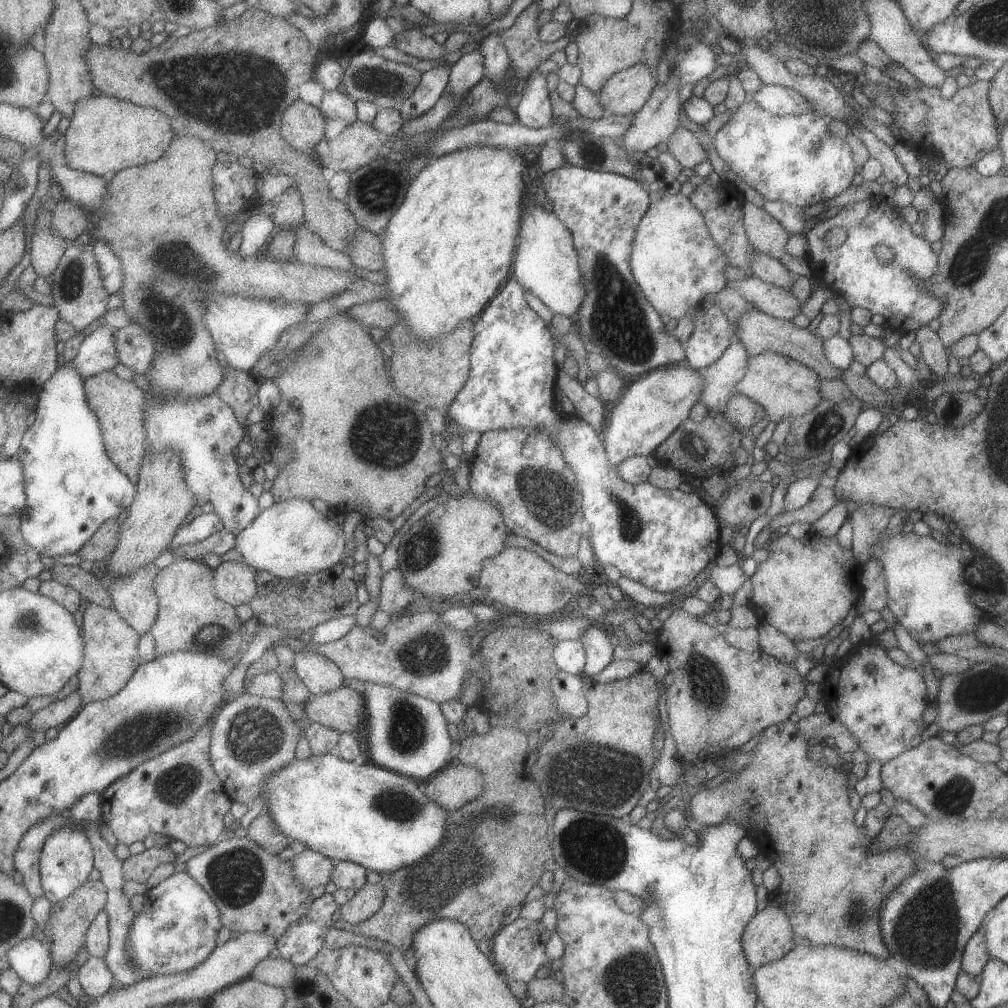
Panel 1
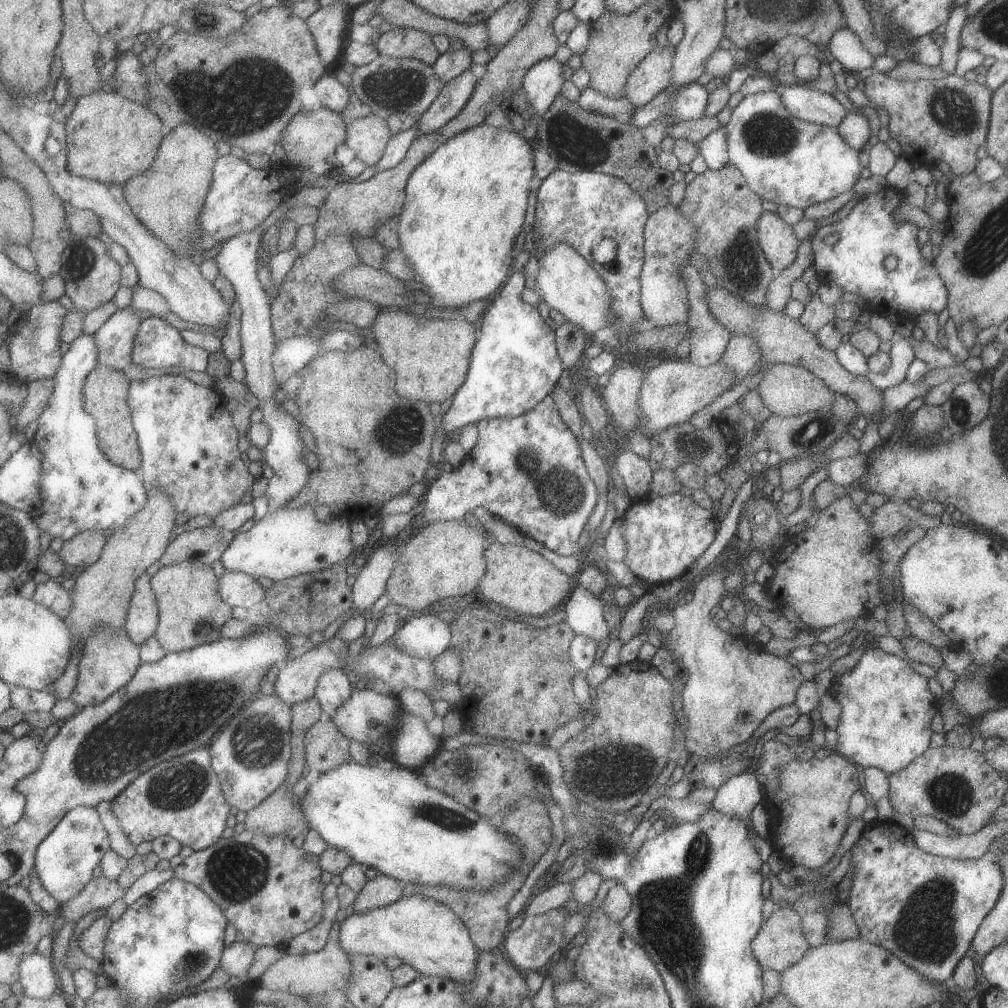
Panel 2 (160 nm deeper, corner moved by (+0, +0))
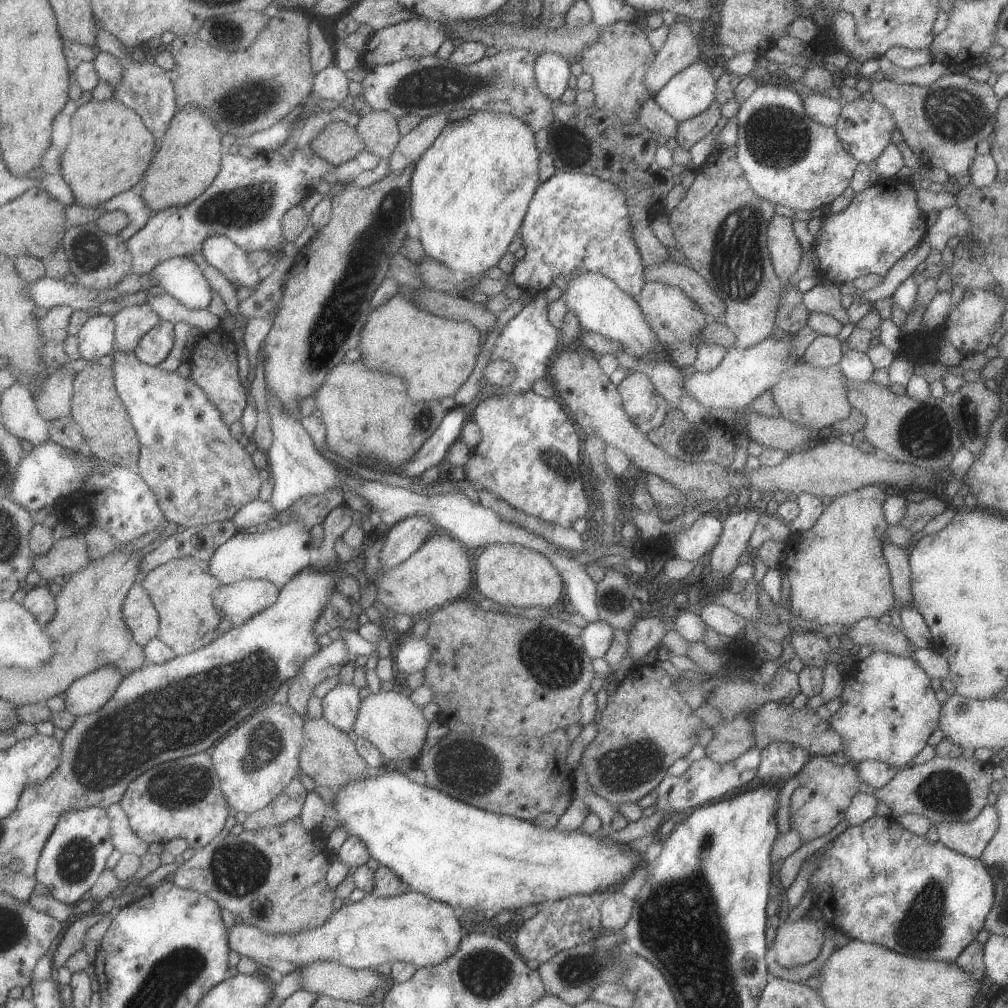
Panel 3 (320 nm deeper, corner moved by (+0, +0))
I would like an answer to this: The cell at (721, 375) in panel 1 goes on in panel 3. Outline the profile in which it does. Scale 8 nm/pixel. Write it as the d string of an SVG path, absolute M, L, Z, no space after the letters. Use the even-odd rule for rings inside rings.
M735 145L709 154L705 164L694 169L695 180L683 199L667 213L668 224L676 242L675 255L699 273L709 284L711 291L725 304L723 323L733 332L732 348L751 348L772 334L777 316L782 283L775 275L767 250L766 231L774 205L752 192L736 160Z

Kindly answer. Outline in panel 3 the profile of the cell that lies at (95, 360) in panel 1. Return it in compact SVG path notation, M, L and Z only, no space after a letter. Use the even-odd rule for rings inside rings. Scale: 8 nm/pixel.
M147 304L122 308L111 317L111 320L113 320L112 352L123 354L134 352L143 334L159 322L155 312Z

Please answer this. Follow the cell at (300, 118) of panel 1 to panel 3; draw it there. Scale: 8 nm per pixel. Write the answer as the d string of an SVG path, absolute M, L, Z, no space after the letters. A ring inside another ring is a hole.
M336 121L323 126L323 130L311 140L311 150L319 156L319 160L323 158L323 162L337 166L355 158L364 148L355 127Z

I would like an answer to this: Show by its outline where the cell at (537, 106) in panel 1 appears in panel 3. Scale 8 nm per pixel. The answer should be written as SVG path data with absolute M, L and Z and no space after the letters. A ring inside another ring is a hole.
M546 51L535 58L533 74L537 90L543 98L549 102L558 101L563 95L563 90L568 88L567 80L571 76L569 67L566 58L558 53Z

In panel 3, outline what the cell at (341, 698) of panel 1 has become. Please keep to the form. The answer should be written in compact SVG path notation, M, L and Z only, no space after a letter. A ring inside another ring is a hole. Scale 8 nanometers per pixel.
M393 690L379 691L360 700L351 733L353 738L363 738L373 744L385 762L415 760L425 750L428 726L427 720L421 714L421 708L413 704L407 696Z

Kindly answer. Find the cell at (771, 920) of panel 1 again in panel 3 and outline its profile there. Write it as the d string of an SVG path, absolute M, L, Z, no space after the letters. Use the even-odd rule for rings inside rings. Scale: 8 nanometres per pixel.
M788 919L780 921L775 928L775 936L771 944L767 944L767 950L769 951L768 956L775 960L775 964L783 966L783 968L795 968L795 966L803 966L810 961L814 961L821 951L821 946L823 945L823 928L825 928L826 923L822 920L796 920L791 922Z

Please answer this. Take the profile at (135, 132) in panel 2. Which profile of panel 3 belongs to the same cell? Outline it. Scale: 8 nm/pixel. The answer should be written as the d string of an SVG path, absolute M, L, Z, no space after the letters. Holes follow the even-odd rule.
M114 97L109 100L91 99L86 104L79 104L71 116L71 125L71 138L59 160L59 174L71 190L77 205L94 208L121 192L129 191L133 184L142 179L151 164L154 138L133 110L120 104Z

